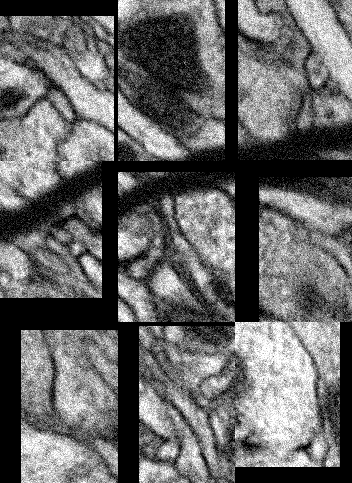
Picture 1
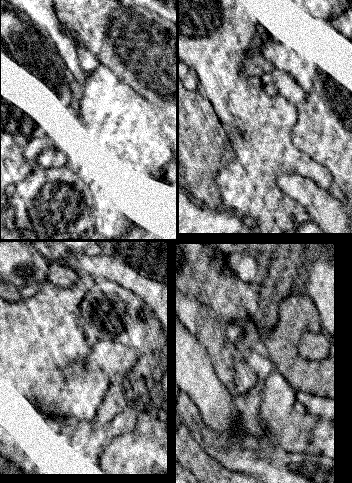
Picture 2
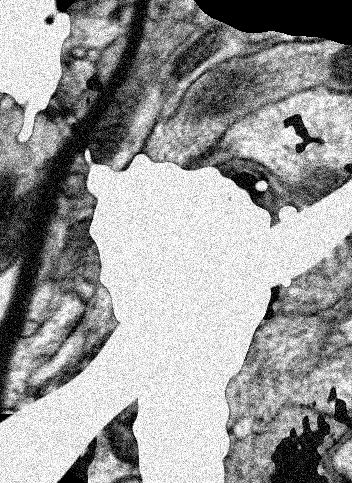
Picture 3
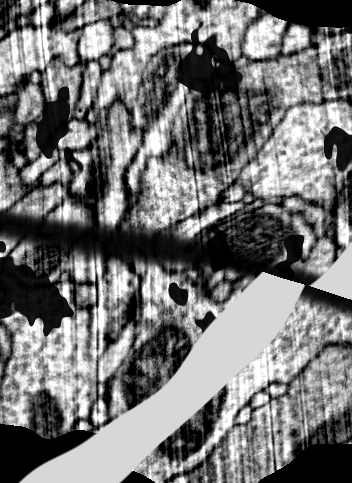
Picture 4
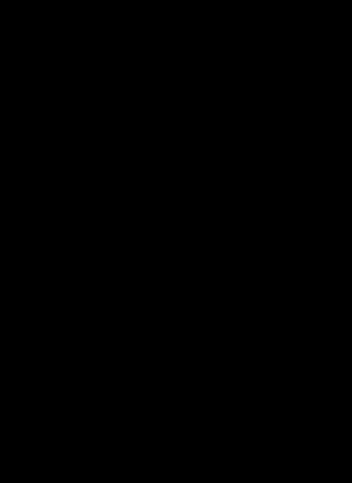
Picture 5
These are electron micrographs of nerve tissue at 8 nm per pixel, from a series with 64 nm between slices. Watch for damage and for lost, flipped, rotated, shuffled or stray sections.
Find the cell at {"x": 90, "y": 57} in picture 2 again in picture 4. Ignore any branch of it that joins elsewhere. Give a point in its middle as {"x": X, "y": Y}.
{"x": 235, "y": 193}

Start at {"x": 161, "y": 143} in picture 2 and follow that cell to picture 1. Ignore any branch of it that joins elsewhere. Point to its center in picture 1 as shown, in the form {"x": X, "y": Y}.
{"x": 260, "y": 368}

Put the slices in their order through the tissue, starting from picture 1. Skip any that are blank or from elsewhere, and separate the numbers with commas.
1, 3, 4, 2

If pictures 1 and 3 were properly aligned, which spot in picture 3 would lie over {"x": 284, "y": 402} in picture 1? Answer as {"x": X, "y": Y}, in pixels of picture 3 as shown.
{"x": 347, "y": 129}

